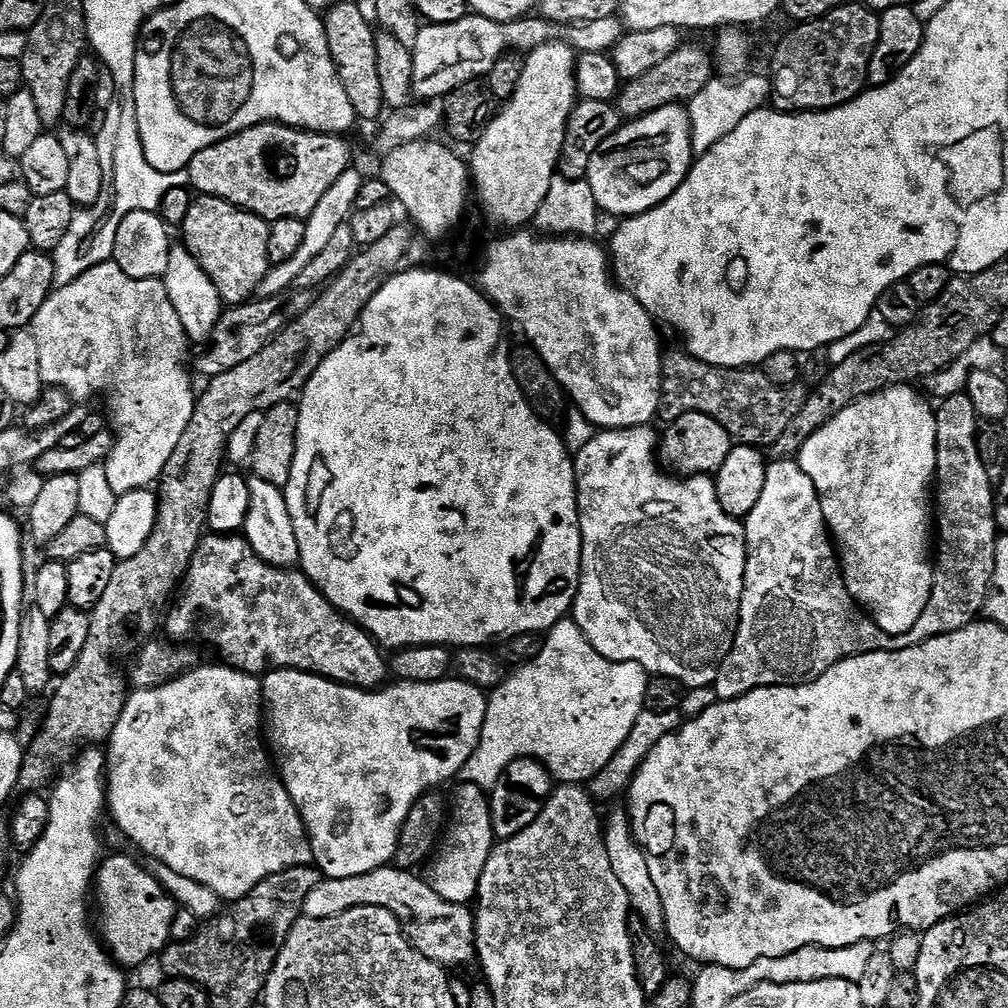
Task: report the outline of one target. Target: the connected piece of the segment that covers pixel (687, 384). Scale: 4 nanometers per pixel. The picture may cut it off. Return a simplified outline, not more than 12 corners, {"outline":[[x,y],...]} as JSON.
{"outline":[[663,357],[666,408],[701,412],[737,445],[775,444],[805,389],[763,371]]}

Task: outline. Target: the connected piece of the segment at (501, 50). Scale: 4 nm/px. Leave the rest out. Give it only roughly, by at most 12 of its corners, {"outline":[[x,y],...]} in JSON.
{"outline":[[543,18],[425,23],[412,91],[432,102],[561,39]]}

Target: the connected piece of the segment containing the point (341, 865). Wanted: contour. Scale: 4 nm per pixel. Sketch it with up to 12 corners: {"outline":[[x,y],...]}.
{"outline":[[262,680],[275,771],[315,867],[391,865],[459,777],[485,689]]}

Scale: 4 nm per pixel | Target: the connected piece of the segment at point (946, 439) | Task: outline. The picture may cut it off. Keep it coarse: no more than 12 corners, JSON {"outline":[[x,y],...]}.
{"outline":[[966,394],[935,409],[930,602],[905,636],[842,579],[814,482],[768,464],[715,699],[973,623],[996,494]]}

